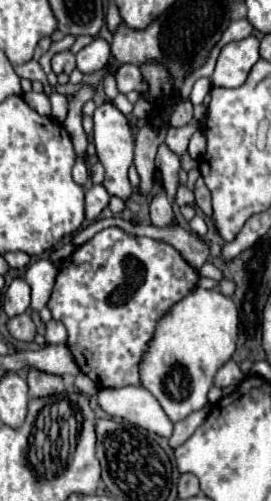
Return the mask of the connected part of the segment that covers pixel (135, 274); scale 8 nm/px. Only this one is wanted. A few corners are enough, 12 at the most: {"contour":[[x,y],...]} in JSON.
{"contour":[[103,229],[47,307],[101,389],[141,387],[163,315],[199,281],[157,239]]}

